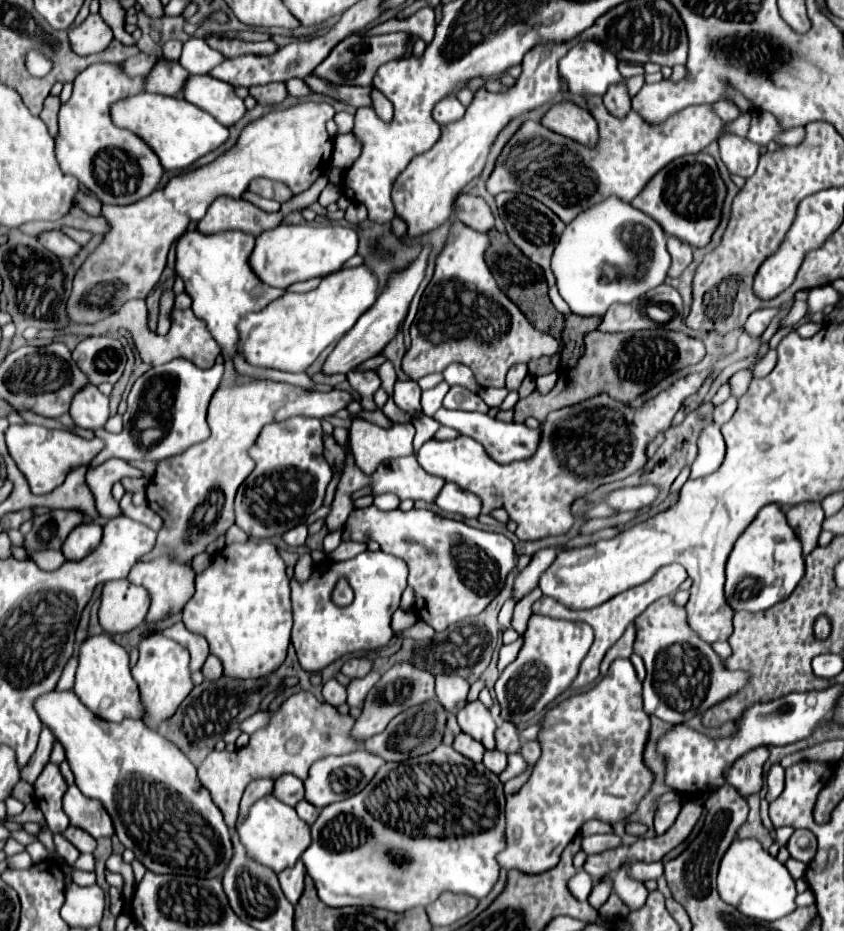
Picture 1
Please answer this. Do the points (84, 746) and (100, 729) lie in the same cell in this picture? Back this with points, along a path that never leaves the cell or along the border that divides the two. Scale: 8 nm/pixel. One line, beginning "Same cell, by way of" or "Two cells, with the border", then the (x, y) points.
Same cell, by way of (94, 739)

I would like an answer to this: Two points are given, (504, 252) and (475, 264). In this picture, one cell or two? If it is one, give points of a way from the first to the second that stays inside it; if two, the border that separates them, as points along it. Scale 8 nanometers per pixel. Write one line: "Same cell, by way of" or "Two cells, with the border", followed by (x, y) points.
Two cells, with the border (487, 233), (489, 247), (484, 255), (485, 262), (493, 273), (499, 288), (509, 297), (509, 300), (512, 300), (518, 306)

